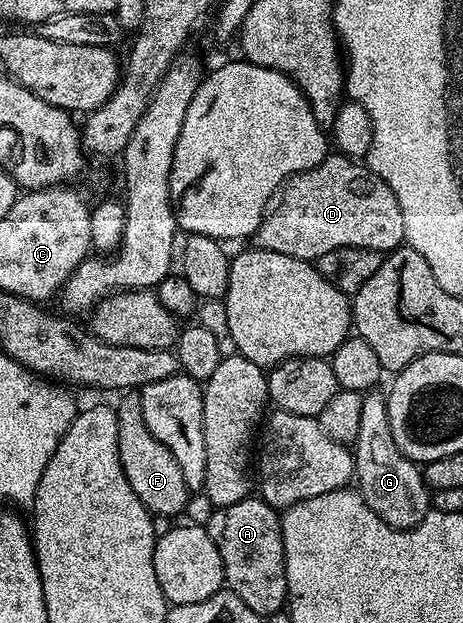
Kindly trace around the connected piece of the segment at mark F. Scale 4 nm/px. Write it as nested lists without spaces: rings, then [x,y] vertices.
[[[124,396],[120,406],[115,407],[118,416],[118,456],[124,469],[126,480],[130,480],[130,488],[134,488],[134,496],[142,500],[146,509],[153,515],[176,516],[185,509],[190,497],[186,480],[182,480],[182,468],[178,468],[178,460],[174,460],[170,448],[158,440],[146,428],[146,416],[142,416],[142,404],[139,397]]]

